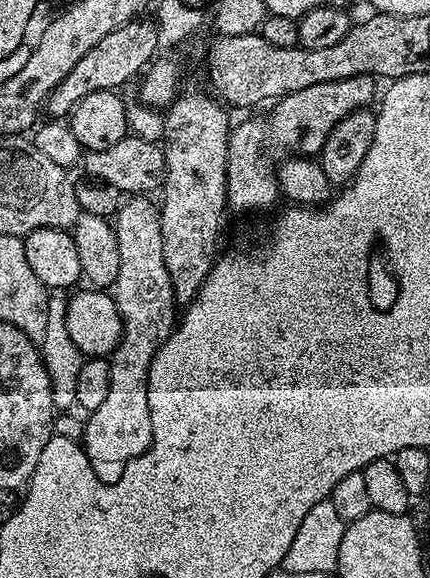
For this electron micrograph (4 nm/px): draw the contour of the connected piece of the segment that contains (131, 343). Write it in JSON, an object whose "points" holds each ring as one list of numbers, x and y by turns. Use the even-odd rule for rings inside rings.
{"points":[[132,195,121,204,119,213,114,218,114,228,118,239,118,279,114,286,116,306,122,315,124,330,120,342,110,354,106,366,108,375,108,390,102,407,91,410,82,425,83,456,87,457,93,466,116,465,141,457,152,445,152,412,148,398,148,372,154,355,162,347,167,337,172,336,174,326,178,321,178,306,174,287,170,279,170,271,166,271,166,259,162,255,162,227,160,226,160,210,148,202,144,195]]}

